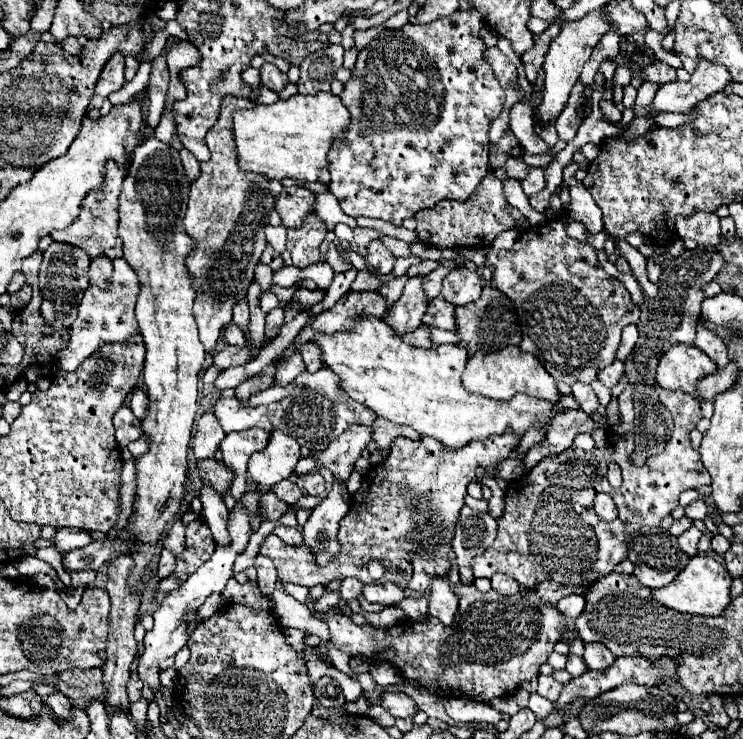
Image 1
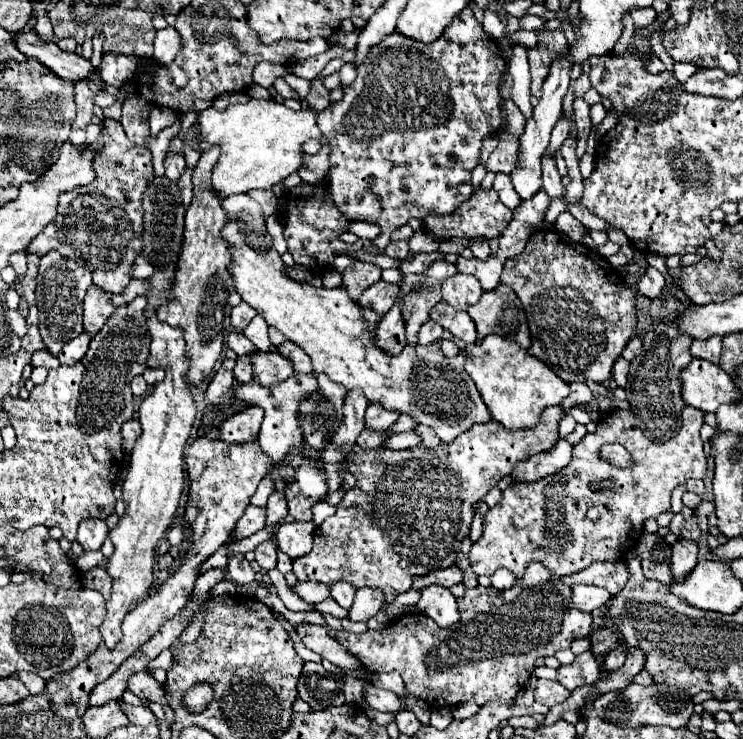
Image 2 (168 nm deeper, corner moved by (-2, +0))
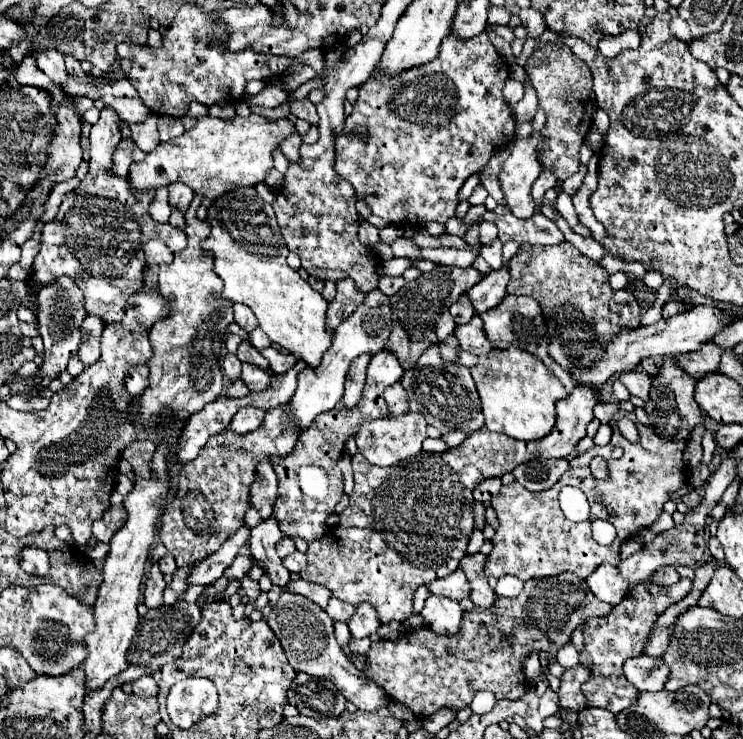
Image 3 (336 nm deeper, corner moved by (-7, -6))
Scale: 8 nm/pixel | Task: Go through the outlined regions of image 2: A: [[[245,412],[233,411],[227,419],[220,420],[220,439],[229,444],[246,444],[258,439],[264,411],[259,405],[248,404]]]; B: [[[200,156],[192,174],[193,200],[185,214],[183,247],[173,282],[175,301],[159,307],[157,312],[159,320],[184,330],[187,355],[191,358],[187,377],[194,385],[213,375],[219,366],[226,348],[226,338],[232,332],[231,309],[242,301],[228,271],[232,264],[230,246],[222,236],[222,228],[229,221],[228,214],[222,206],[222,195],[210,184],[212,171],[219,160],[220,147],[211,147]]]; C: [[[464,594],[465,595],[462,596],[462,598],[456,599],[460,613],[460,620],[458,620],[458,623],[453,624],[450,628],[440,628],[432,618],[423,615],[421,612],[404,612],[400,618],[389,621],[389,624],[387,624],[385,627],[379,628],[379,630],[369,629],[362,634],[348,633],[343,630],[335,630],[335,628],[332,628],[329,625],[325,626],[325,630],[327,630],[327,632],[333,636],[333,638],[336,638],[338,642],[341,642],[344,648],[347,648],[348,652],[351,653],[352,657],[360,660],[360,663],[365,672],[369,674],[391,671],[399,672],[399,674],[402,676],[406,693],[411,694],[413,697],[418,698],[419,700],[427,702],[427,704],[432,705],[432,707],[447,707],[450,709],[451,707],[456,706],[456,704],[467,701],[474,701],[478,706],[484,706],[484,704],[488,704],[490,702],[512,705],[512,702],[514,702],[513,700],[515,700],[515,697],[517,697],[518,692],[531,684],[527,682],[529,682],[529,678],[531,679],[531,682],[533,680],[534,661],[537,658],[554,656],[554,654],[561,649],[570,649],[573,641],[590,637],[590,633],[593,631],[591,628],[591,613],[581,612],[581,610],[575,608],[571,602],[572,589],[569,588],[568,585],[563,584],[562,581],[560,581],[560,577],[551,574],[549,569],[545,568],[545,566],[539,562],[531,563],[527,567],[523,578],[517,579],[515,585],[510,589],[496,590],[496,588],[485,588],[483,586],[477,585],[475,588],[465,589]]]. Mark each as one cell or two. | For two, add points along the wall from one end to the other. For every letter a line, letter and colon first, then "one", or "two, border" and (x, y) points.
A: one
B: one
C: one

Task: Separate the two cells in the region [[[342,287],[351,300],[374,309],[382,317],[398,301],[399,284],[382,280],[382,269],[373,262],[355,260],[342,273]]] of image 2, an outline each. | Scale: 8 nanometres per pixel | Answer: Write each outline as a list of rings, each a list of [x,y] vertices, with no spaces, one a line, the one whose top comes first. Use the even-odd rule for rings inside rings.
[[[355,260],[342,273],[342,287],[351,300],[358,300],[366,288],[382,279],[382,269],[373,262]]]
[[[380,279],[366,288],[356,303],[374,309],[380,317],[385,316],[398,301],[399,287],[399,284],[389,284]]]

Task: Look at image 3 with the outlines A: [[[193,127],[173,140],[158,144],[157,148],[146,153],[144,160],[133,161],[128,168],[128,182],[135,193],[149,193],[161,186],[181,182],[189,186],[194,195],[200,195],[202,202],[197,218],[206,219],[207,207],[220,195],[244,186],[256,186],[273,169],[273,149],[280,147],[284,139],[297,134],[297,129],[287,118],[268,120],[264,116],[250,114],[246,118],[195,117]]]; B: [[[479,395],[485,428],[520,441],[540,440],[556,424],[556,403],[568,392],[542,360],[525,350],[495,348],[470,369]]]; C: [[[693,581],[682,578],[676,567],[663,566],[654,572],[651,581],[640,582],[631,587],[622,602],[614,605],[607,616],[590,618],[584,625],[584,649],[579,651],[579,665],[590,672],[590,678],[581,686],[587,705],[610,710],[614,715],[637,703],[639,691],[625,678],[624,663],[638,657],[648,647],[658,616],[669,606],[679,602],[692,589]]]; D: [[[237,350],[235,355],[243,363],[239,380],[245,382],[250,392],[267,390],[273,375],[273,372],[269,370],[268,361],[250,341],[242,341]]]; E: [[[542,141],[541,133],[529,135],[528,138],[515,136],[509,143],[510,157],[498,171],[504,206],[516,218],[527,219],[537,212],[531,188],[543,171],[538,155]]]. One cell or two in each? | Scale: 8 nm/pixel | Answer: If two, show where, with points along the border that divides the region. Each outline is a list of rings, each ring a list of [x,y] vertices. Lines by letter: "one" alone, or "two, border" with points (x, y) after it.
A: one
B: one
C: two, border (681, 577), (674, 583), (666, 585), (649, 583)
D: two, border (243, 363), (246, 362), (268, 370)
E: one

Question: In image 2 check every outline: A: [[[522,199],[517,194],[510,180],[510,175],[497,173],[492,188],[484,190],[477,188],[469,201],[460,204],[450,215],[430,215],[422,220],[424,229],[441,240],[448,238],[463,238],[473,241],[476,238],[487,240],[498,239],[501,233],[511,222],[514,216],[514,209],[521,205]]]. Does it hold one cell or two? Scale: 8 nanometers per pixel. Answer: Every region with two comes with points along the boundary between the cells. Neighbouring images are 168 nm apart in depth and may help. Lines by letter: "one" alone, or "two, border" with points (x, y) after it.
A: two, border (492, 188), (498, 197), (513, 211)

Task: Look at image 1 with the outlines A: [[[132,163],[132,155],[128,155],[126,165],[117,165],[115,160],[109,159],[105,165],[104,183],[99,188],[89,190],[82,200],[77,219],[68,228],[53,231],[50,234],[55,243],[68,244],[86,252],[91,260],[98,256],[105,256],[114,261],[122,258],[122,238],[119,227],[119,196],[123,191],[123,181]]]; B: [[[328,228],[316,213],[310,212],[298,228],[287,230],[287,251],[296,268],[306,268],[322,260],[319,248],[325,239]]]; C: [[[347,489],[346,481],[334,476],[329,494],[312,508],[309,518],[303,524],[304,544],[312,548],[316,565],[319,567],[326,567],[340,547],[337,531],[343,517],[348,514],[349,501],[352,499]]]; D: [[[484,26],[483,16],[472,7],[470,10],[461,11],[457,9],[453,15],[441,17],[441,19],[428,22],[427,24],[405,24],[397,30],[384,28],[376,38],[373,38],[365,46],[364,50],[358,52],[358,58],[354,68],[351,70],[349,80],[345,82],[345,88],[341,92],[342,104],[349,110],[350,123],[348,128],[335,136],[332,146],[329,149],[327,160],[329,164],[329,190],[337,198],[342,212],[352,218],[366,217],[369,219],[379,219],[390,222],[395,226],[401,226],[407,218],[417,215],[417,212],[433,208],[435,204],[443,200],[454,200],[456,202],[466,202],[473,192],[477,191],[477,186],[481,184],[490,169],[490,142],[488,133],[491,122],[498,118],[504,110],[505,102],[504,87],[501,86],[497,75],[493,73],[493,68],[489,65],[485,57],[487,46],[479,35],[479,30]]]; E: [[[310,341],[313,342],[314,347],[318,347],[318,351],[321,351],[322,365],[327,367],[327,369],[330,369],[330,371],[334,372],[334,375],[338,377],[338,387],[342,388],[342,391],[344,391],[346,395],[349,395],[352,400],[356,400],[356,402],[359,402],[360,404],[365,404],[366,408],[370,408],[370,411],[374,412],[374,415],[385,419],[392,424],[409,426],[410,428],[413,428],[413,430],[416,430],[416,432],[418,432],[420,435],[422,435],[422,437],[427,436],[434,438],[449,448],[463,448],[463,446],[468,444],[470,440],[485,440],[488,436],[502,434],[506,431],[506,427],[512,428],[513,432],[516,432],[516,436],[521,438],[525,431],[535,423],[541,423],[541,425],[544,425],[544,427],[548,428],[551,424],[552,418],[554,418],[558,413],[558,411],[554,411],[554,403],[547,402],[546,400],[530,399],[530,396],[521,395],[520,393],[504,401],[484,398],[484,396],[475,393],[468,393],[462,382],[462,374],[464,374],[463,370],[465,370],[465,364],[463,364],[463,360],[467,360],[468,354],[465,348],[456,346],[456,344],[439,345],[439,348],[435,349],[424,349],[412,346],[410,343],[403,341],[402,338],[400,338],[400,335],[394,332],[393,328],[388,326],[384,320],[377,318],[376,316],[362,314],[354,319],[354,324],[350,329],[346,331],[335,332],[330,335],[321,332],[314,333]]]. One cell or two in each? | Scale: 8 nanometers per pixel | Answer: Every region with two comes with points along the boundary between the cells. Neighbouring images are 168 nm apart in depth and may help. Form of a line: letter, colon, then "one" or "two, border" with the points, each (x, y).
A: one
B: one
C: one
D: one
E: one

